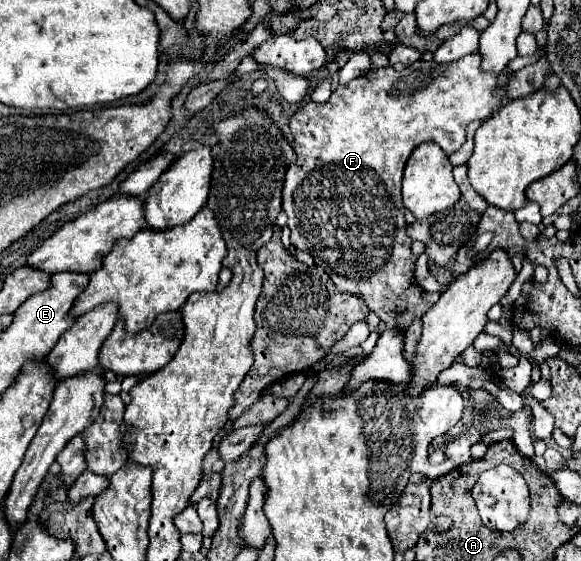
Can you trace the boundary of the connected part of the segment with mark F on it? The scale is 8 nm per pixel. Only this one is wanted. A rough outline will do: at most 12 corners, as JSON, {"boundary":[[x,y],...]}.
{"boundary":[[480,54],[378,68],[290,118],[292,246],[404,332],[400,196],[506,102]]}

